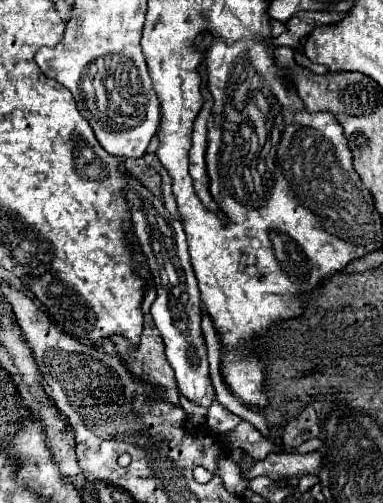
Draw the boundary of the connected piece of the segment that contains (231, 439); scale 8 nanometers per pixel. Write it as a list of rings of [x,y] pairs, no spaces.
[[[242,421],[234,431],[230,431],[226,435],[226,445],[230,449],[244,449],[246,453],[250,453],[254,459],[264,459],[268,453],[278,451],[271,440],[262,437],[254,425],[250,425],[248,421]]]

